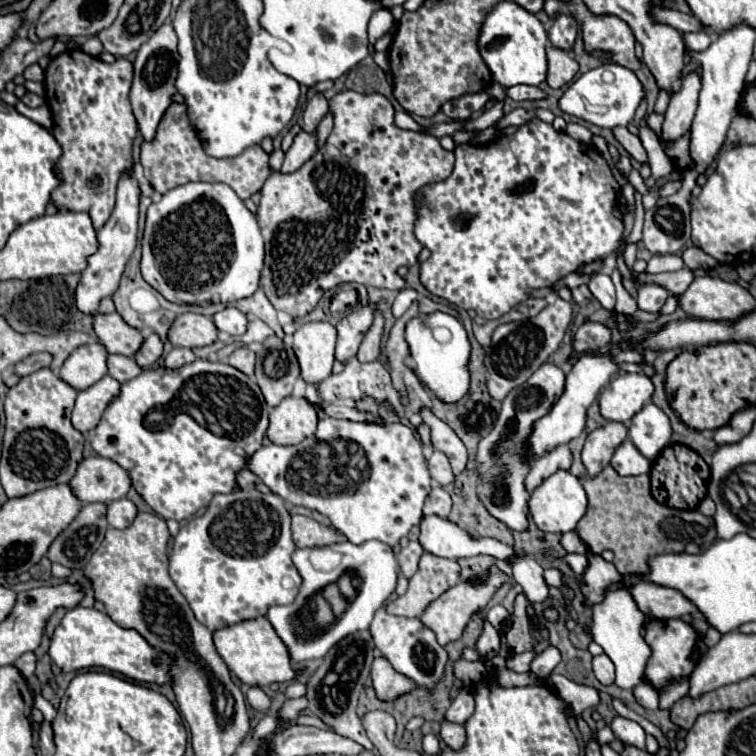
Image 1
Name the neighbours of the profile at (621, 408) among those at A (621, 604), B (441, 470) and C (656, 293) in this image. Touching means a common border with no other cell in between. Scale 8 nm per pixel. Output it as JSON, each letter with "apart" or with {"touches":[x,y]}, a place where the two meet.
{"A":"apart","B":"apart","C":"apart"}

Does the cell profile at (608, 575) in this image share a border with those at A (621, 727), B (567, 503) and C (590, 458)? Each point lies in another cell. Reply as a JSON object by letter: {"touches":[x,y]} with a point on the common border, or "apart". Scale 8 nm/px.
{"A":"apart","B":"apart","C":"apart"}

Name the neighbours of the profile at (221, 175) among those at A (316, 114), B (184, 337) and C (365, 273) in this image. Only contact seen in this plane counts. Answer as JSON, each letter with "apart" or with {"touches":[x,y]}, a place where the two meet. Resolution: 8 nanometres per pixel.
{"A":"apart","B":"apart","C":{"touches":[264,181]}}

